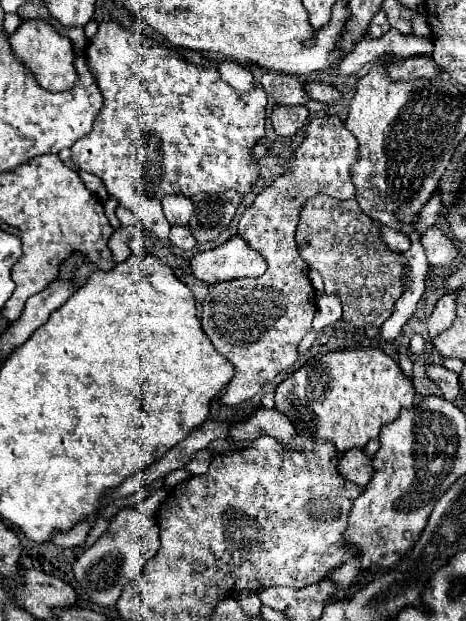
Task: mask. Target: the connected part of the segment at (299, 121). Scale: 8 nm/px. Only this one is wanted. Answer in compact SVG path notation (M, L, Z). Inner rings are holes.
M275 106L271 120L277 136L293 136L305 122L307 122L309 110L305 106Z

